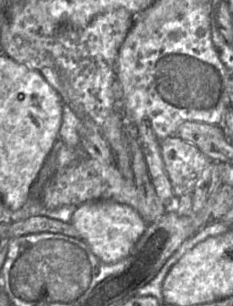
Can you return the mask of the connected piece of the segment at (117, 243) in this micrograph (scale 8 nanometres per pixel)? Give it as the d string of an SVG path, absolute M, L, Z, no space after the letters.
M109 200L88 201L77 207L70 224L93 254L103 263L113 264L127 257L146 230L147 223L129 205Z

